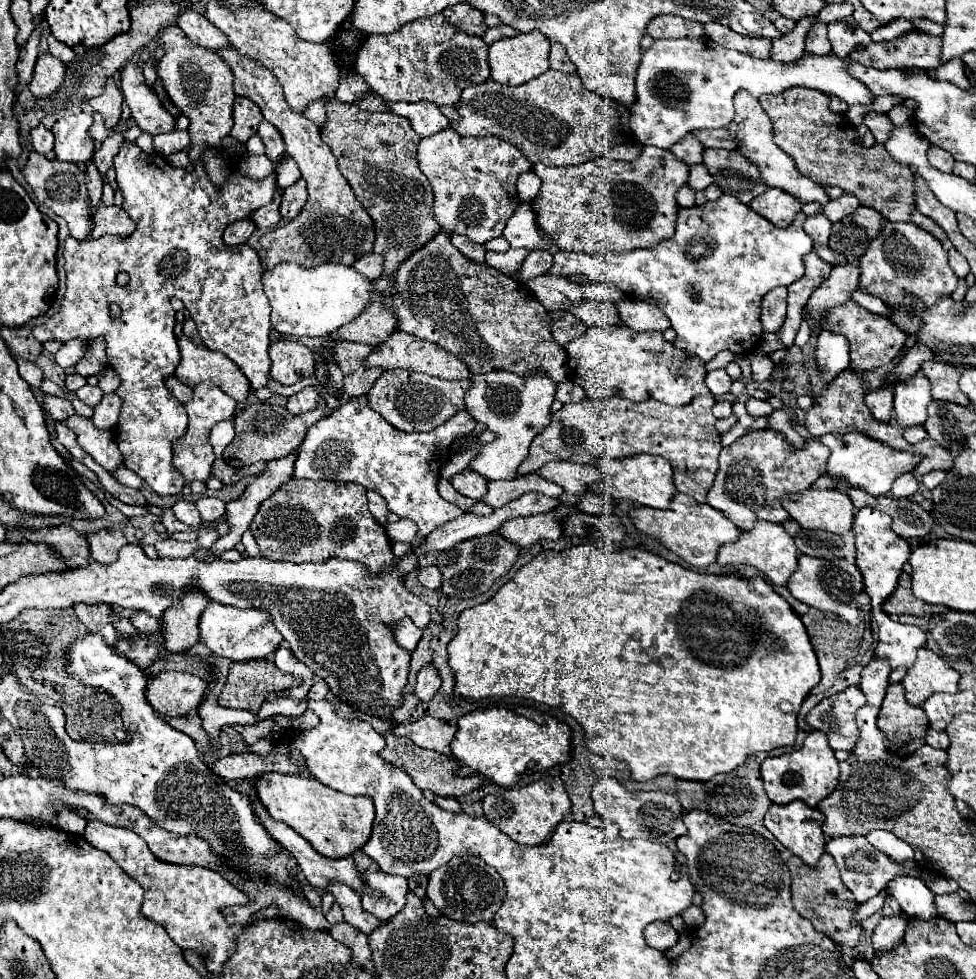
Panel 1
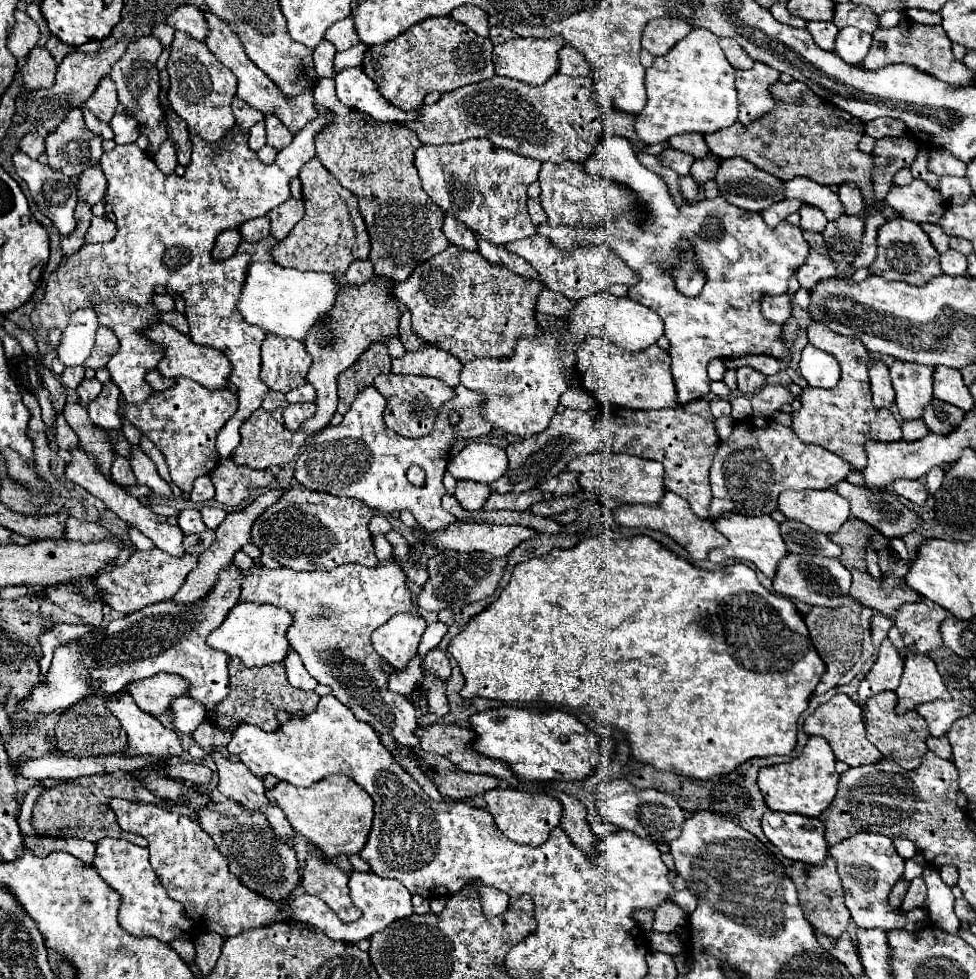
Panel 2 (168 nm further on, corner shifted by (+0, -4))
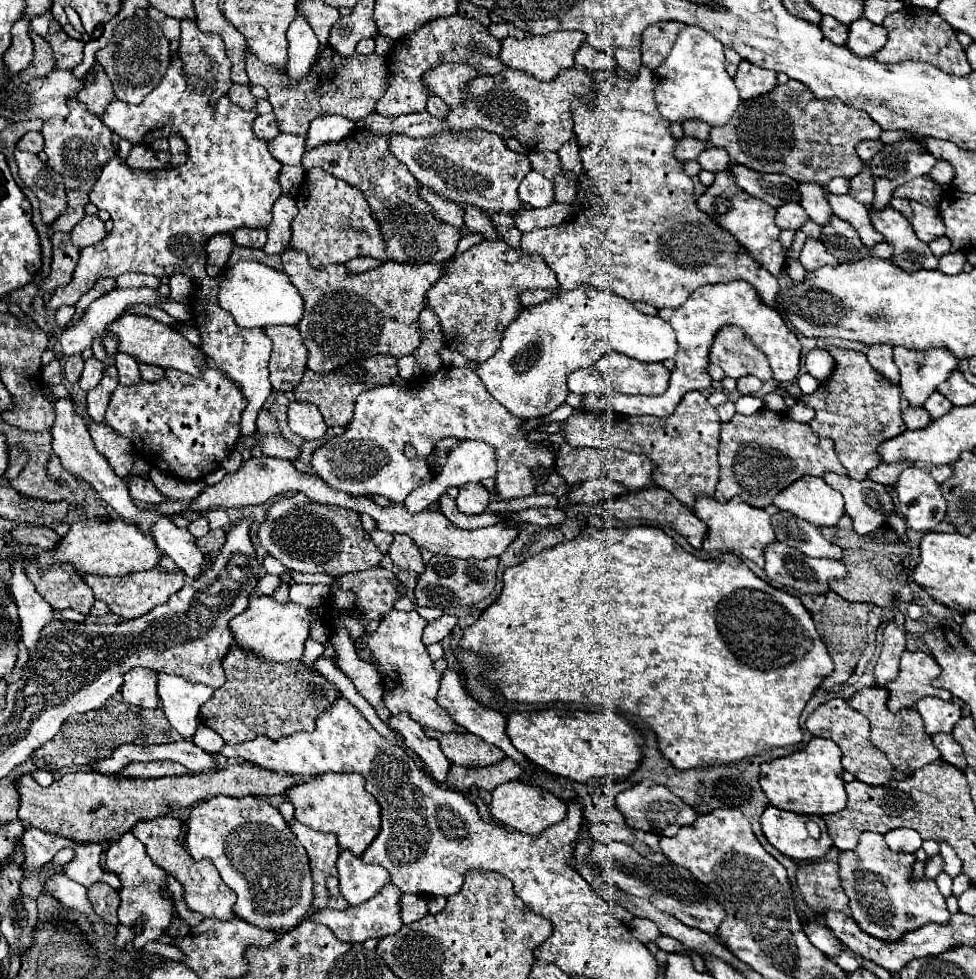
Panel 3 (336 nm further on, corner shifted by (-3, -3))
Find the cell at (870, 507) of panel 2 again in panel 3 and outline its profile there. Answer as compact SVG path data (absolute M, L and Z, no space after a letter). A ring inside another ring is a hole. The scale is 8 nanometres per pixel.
M827 472L823 480L843 494L845 512L851 516L853 530L857 534L867 536L885 526L885 516L893 510L893 500L881 484L873 480L853 480L833 472Z

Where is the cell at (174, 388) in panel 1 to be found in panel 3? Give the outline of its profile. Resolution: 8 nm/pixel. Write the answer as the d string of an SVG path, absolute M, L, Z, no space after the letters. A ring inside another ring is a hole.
M141 362L139 364L139 374L141 374L141 380L145 380L145 382L157 382L157 380L161 380L165 376L165 370Z

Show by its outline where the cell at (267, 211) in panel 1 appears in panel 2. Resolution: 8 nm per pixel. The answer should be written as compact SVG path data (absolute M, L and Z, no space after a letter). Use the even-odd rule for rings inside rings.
M264 215L264 217L256 217L256 219L246 221L240 227L240 235L244 241L250 241L250 243L256 243L256 241L268 237L270 235L270 219Z

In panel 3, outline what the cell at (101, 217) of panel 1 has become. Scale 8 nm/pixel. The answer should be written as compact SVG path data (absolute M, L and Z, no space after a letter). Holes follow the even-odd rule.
M83 216L71 230L71 242L77 248L97 244L105 238L105 224L97 216Z

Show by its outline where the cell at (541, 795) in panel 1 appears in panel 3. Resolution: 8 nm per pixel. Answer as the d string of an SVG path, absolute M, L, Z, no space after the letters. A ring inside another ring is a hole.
M511 780L511 782L505 782L501 786L497 786L493 790L493 800L491 800L491 816L509 826L509 828L515 828L519 832L525 832L529 836L537 836L541 834L545 828L561 822L565 816L567 816L567 804L557 798L555 794L535 786L535 784L525 784L521 780Z

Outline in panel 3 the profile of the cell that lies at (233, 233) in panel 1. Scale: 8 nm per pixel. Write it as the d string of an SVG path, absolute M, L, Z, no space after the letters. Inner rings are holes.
M217 234L209 238L205 252L207 252L207 274L211 278L223 272L223 268L229 262L231 250L233 250L233 238L229 234Z

